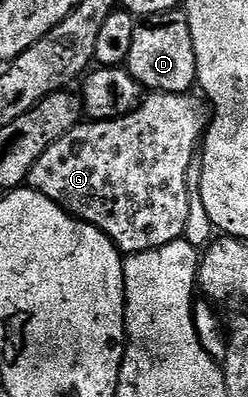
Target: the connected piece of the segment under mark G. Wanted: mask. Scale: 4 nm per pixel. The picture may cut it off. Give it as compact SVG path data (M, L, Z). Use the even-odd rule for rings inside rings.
M151 92L143 100L142 104L134 109L128 115L118 117L114 121L90 121L89 123L80 123L68 135L56 139L36 159L28 178L29 188L35 189L37 193L43 193L48 199L52 199L56 204L62 206L67 213L78 218L79 221L86 221L94 225L102 233L110 236L110 240L118 246L123 254L131 255L140 252L147 252L150 249L162 248L174 241L181 241L185 238L186 228L189 219L189 191L188 191L188 167L191 166L192 157L200 149L200 142L204 137L204 117L202 121L202 105L190 93L155 93Z

